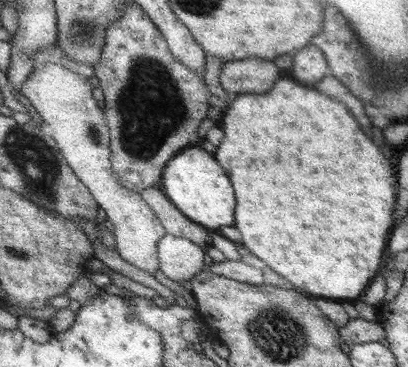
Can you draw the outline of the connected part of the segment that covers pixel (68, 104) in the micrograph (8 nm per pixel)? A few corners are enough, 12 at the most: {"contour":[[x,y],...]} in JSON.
{"contour":[[46,63],[21,94],[105,212],[114,249],[152,275],[166,232],[113,177],[87,78]]}

